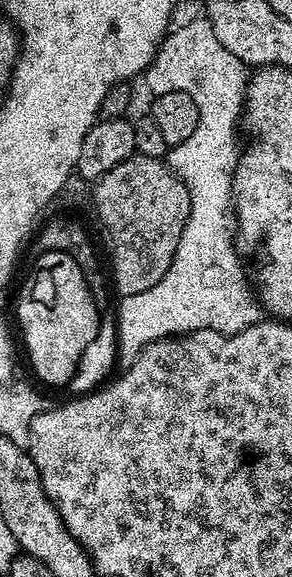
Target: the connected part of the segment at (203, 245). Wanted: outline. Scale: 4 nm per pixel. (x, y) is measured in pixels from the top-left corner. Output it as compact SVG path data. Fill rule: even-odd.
M200 19L200 21L187 21L180 29L172 28L167 36L163 39L163 44L158 53L155 55L153 62L155 69L155 77L163 84L164 90L172 89L173 91L181 91L188 93L193 99L193 103L197 103L197 111L199 112L199 122L193 130L193 135L189 135L189 139L185 139L185 143L180 145L172 145L168 148L165 158L167 166L174 171L185 183L185 187L189 191L189 203L191 210L189 211L189 219L185 223L185 231L181 231L181 243L177 243L177 251L173 255L173 263L169 263L169 271L165 271L165 275L161 279L161 283L157 283L153 287L149 287L149 291L141 291L141 295L129 295L122 298L118 302L118 364L123 367L130 367L134 363L135 357L142 352L145 346L154 341L163 341L167 337L182 337L184 333L192 333L193 331L201 331L208 329L209 331L217 331L218 333L240 333L245 331L245 327L256 325L261 320L261 306L258 296L249 284L249 273L245 268L244 262L241 260L239 252L235 250L235 207L233 204L233 194L231 191L231 183L239 155L241 152L241 141L239 145L239 133L241 137L241 118L243 115L243 103L247 96L247 82L249 80L248 70L243 62L237 59L237 55L233 55L229 51L225 51L225 47L221 47L220 41L217 40L217 35L213 35L213 27L210 21Z

